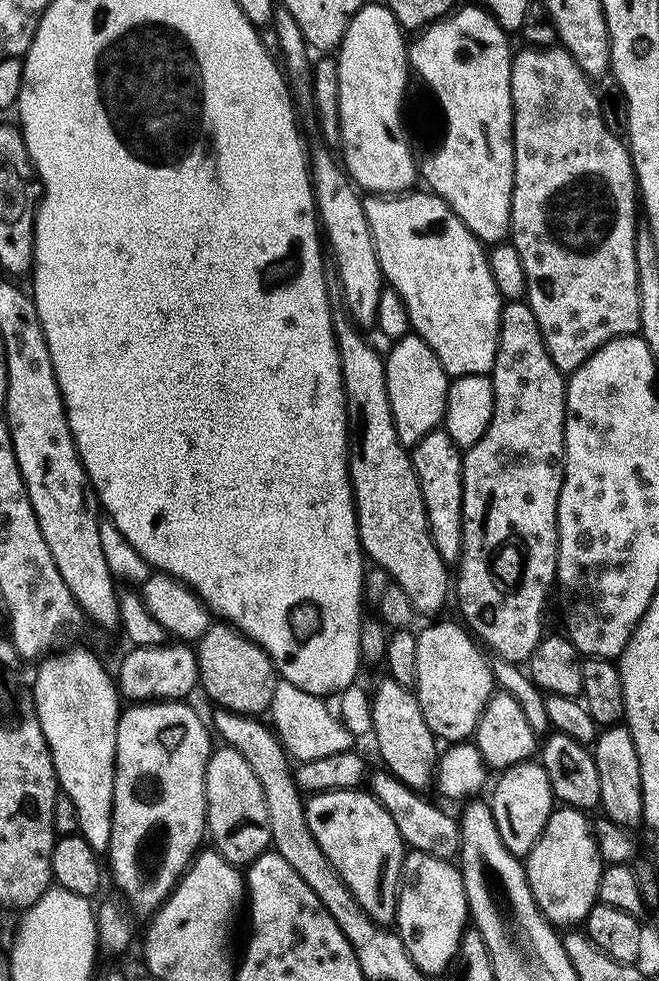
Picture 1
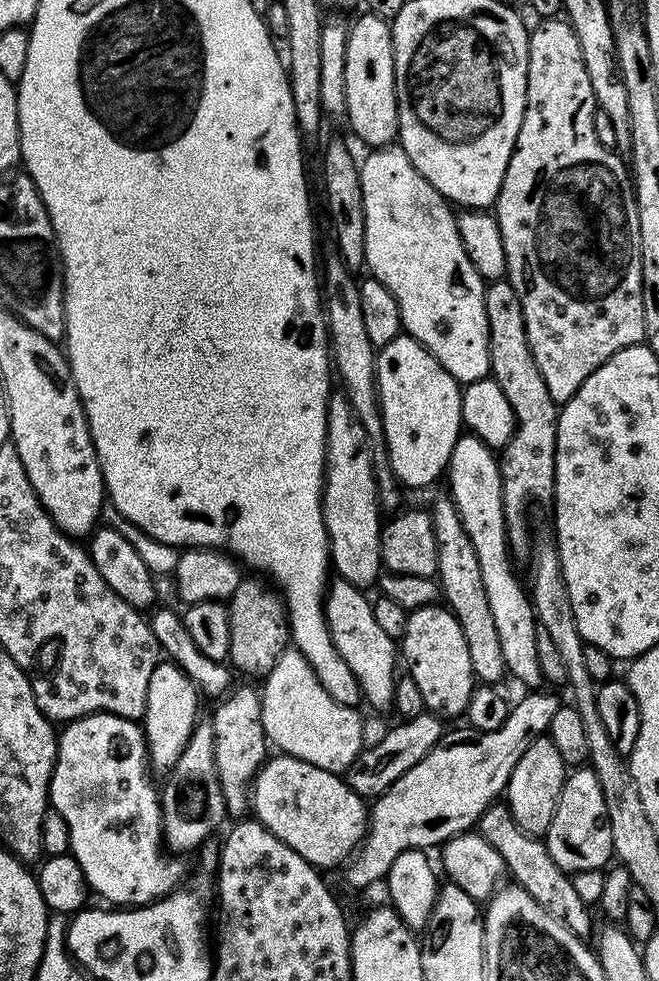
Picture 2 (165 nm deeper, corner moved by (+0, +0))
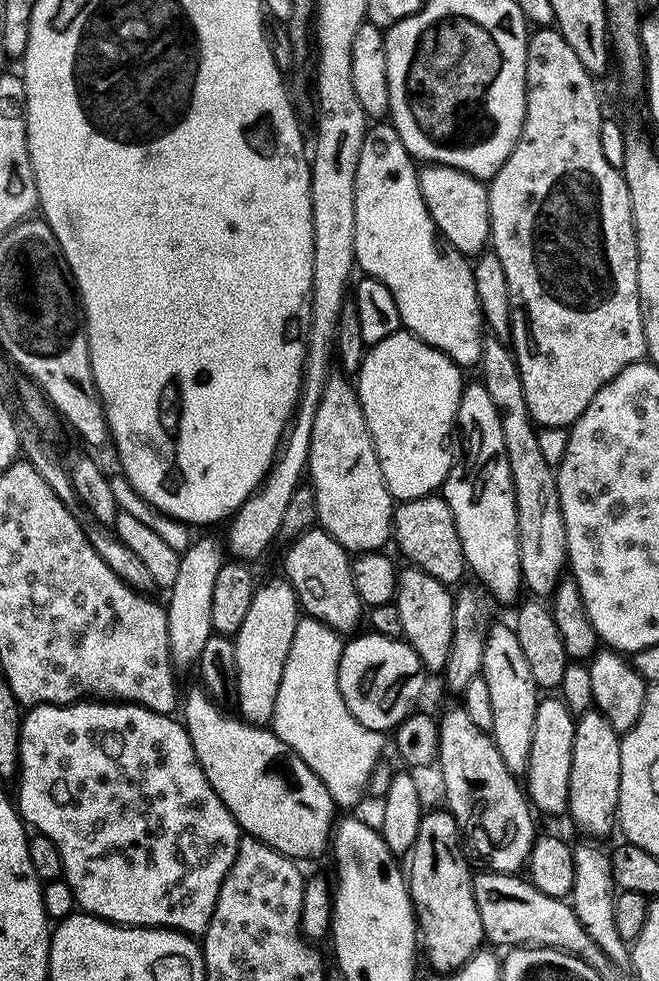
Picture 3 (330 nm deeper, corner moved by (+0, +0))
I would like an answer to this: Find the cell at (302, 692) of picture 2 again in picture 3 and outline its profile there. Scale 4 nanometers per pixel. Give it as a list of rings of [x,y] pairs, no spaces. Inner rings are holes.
[[[302,618],[294,630],[294,642],[290,642],[290,654],[286,654],[286,670],[282,670],[282,682],[278,686],[278,698],[274,702],[274,714],[270,721],[271,731],[275,732],[286,746],[294,749],[322,778],[326,790],[330,790],[334,803],[344,810],[352,810],[352,807],[364,796],[368,783],[372,780],[372,771],[384,752],[385,733],[375,732],[366,726],[362,726],[346,710],[346,702],[342,702],[342,694],[338,690],[338,666],[342,658],[342,650],[346,646],[341,633],[336,632],[330,626],[326,626],[321,620]]]

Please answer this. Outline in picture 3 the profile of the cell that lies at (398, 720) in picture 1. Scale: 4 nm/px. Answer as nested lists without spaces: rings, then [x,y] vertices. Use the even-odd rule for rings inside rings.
[[[313,526],[297,536],[287,547],[283,575],[295,589],[301,609],[311,619],[321,620],[323,624],[341,634],[354,631],[360,620],[362,624],[366,605],[354,590],[352,560],[341,544],[322,528]]]

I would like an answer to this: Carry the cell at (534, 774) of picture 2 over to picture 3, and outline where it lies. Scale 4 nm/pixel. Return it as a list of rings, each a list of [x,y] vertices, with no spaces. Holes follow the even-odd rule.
[[[541,699],[534,714],[534,742],[530,742],[530,758],[526,773],[526,795],[535,811],[556,816],[567,813],[570,794],[570,757],[574,754],[576,716],[562,699]]]

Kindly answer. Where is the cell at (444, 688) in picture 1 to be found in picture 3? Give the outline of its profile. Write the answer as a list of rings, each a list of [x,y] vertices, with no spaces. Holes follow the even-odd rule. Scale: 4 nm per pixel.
[[[404,566],[396,577],[398,614],[402,617],[403,639],[418,654],[429,673],[443,673],[450,658],[450,646],[454,634],[454,596],[449,585],[430,578],[421,568]]]

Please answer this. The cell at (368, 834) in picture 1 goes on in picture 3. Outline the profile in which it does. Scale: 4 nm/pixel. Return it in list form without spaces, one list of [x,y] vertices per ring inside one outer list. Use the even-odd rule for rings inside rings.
[[[193,686],[185,696],[183,693],[182,712],[183,708],[182,723],[194,746],[196,761],[202,766],[206,782],[210,782],[214,794],[222,798],[226,810],[230,810],[240,825],[241,833],[269,844],[283,856],[291,856],[297,862],[305,862],[311,856],[320,856],[323,852],[325,855],[334,831],[338,806],[332,800],[330,790],[326,790],[322,778],[318,778],[318,774],[314,774],[314,770],[302,762],[299,754],[267,727],[247,723],[239,715],[231,716],[228,713],[231,711],[213,704],[207,692],[199,686]]]

